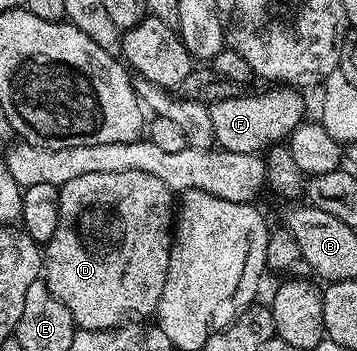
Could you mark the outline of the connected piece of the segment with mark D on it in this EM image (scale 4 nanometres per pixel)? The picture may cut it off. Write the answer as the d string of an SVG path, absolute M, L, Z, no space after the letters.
M88 172L84 176L76 176L76 180L68 180L58 192L60 200L60 220L56 220L56 232L52 232L52 240L44 244L44 281L46 287L72 312L74 324L78 330L113 330L131 320L146 320L155 313L160 304L160 296L164 292L164 280L168 272L172 231L176 221L176 198L164 184L148 172Z

